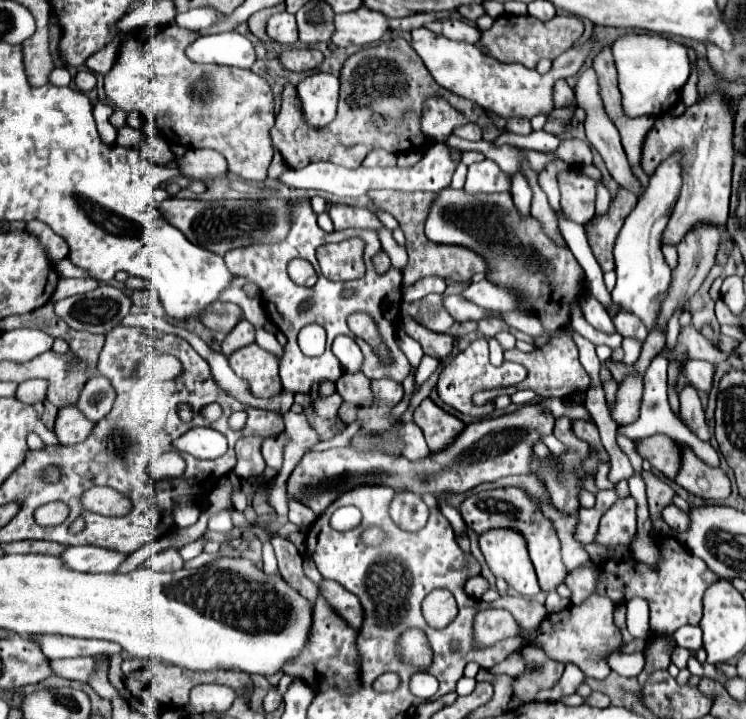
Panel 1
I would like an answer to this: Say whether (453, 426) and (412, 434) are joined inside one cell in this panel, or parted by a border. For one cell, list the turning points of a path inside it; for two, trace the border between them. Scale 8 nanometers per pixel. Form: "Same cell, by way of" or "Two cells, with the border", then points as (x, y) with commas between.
Two cells, with the border (414, 421), (423, 430), (432, 453)

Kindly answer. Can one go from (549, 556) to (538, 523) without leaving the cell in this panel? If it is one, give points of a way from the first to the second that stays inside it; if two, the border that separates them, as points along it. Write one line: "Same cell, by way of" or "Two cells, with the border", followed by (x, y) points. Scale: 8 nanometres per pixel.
Same cell, by way of (541, 539)

